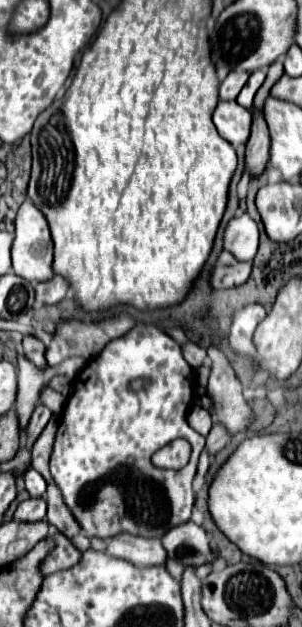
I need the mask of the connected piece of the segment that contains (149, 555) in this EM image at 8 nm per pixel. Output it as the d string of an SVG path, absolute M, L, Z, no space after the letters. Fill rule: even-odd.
M119 535L107 545L107 553L133 563L135 567L161 567L167 563L167 553L159 541L147 541L141 537Z

